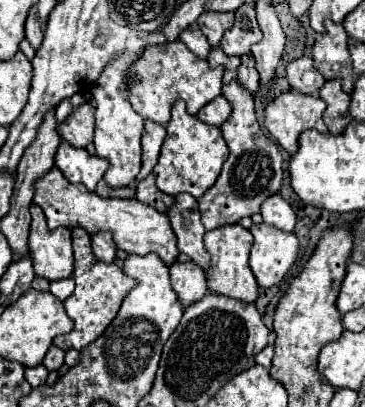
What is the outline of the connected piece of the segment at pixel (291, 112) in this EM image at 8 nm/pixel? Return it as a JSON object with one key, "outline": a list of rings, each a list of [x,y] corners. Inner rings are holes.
{"outline":[[[282,93],[266,107],[266,129],[290,155],[298,151],[298,135],[306,129],[328,129],[322,121],[326,103],[320,97]]]}

